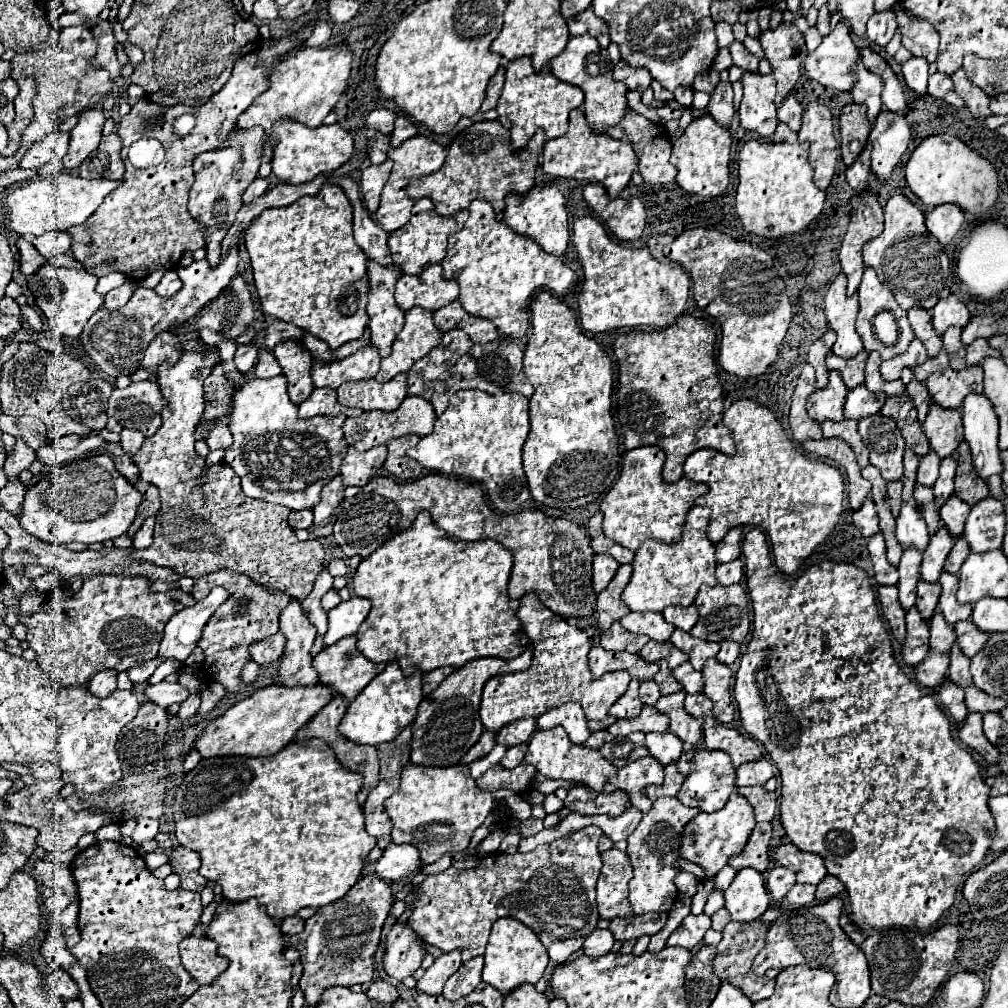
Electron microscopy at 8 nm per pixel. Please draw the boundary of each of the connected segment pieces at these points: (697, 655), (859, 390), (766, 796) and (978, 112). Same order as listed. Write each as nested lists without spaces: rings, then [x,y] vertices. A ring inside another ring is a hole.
[[[678,628],[674,630],[670,642],[690,656],[690,664],[694,666],[694,670],[702,670],[706,660],[714,658],[718,654],[718,650],[720,650],[720,646],[716,642],[704,642],[704,640],[694,638],[688,632],[678,630]]]
[[[856,386],[848,392],[846,406],[844,406],[844,418],[860,420],[866,416],[876,414],[886,402],[886,396],[882,392],[870,392],[866,386]]]
[[[746,786],[746,788],[738,788],[738,794],[742,794],[754,808],[756,822],[772,822],[774,812],[776,812],[774,792],[768,792],[762,786]]]
[[[956,70],[952,74],[952,82],[954,82],[954,92],[960,94],[966,104],[968,104],[968,110],[974,114],[974,116],[980,116],[980,118],[988,118],[992,116],[988,104],[990,104],[990,96],[986,96],[980,88],[976,88],[972,82],[968,82],[964,70]]]

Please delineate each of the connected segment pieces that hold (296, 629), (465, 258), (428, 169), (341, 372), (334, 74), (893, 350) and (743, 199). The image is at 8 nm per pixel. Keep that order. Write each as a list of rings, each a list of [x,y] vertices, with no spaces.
[[[294,600],[282,610],[282,614],[280,614],[280,632],[286,636],[286,648],[284,648],[282,660],[278,664],[278,680],[276,680],[276,684],[290,686],[290,688],[292,686],[314,686],[314,684],[320,684],[318,682],[318,674],[312,668],[312,656],[310,656],[310,648],[312,648],[314,638],[316,638],[316,628],[308,622],[308,616],[304,614],[300,602]]]
[[[474,200],[468,212],[470,218],[464,230],[448,240],[446,258],[442,260],[444,278],[458,282],[458,300],[470,316],[490,320],[508,338],[524,338],[530,328],[530,312],[522,312],[522,308],[528,308],[536,290],[566,294],[576,284],[576,274],[562,258],[546,254],[536,242],[518,236],[500,222],[486,200]]]
[[[414,136],[406,142],[402,142],[398,148],[390,148],[388,158],[394,160],[394,168],[392,168],[392,174],[390,174],[386,186],[384,186],[382,202],[380,202],[380,208],[376,212],[376,220],[386,232],[394,232],[394,230],[402,228],[412,216],[414,200],[408,198],[408,194],[406,194],[406,188],[408,188],[410,180],[416,180],[416,178],[438,172],[442,168],[444,160],[446,160],[446,150],[444,150],[444,146],[440,146],[438,142],[434,142],[426,136]]]
[[[364,346],[344,360],[334,360],[328,364],[312,364],[312,380],[316,388],[338,388],[350,380],[368,380],[374,378],[380,370],[380,356],[374,346]]]
[[[338,44],[332,48],[300,48],[296,56],[280,62],[270,72],[268,92],[260,94],[252,102],[252,106],[244,114],[240,114],[240,118],[236,120],[236,128],[246,130],[252,126],[262,126],[266,136],[270,138],[273,124],[278,118],[290,118],[310,128],[320,126],[334,104],[340,100],[340,94],[344,92],[346,80],[350,76],[350,68],[352,52],[346,48],[346,44]]]
[[[866,268],[866,272],[864,272],[858,294],[860,294],[860,314],[858,314],[858,320],[856,320],[856,332],[862,338],[864,348],[868,352],[876,350],[882,356],[882,360],[888,360],[888,358],[894,358],[894,356],[902,354],[910,346],[910,342],[914,340],[912,328],[910,328],[908,318],[904,314],[900,314],[900,318],[898,318],[900,338],[898,338],[896,346],[884,346],[874,336],[874,328],[872,328],[872,322],[874,322],[878,312],[890,310],[890,308],[900,308],[900,306],[896,306],[894,294],[878,280],[876,272],[870,270],[870,268]]]
[[[750,140],[744,144],[738,156],[738,192],[736,192],[736,212],[742,220],[746,232],[780,238],[796,234],[812,220],[816,220],[824,208],[826,194],[814,186],[814,168],[808,160],[808,146],[800,144],[766,144]]]

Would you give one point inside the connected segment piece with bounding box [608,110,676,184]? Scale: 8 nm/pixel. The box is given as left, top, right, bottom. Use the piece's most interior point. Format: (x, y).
(650, 141)

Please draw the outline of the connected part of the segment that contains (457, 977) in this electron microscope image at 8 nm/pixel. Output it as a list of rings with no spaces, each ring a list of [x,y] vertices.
[[[472,958],[470,962],[466,962],[456,974],[452,974],[444,986],[442,996],[448,1000],[458,1000],[466,994],[470,994],[472,990],[476,990],[476,986],[482,982],[482,966],[484,966],[484,958]]]

